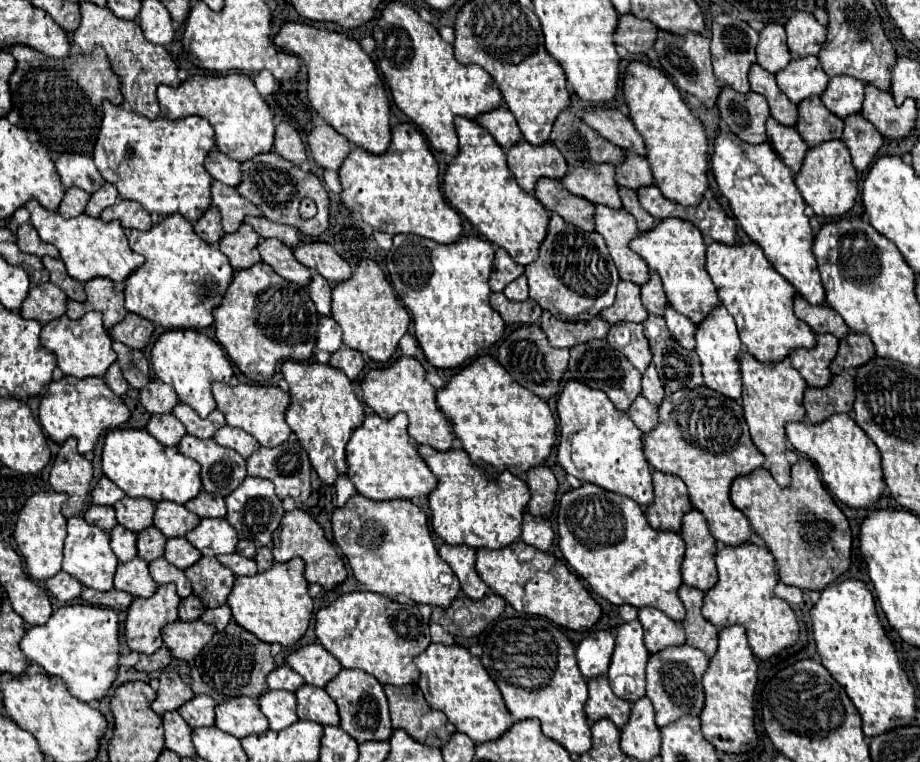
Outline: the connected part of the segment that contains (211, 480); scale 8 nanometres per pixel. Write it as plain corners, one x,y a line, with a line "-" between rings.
185,434
177,448
181,454
199,462
203,490
215,496
227,496
247,476
245,458
231,448
219,446
213,438
201,440

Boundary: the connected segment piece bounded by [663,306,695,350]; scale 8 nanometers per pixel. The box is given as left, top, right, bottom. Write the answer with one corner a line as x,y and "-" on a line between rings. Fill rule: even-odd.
667,306
667,308
665,308
663,318
665,318
665,322
667,322
667,328
669,328
671,334
683,344
683,348
693,350
693,348
695,348
695,340
693,340
695,324
693,324
687,316
679,314
673,306

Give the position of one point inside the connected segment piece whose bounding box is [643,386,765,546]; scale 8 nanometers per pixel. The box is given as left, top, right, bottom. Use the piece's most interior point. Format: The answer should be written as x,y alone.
701,436

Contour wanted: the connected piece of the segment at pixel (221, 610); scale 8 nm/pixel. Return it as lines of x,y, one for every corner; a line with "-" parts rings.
221,604
221,606
217,606
217,608
207,608
207,610
203,612
201,620
213,624
217,630
223,630
223,628
229,624
229,620
231,620
231,608
229,608
227,604

